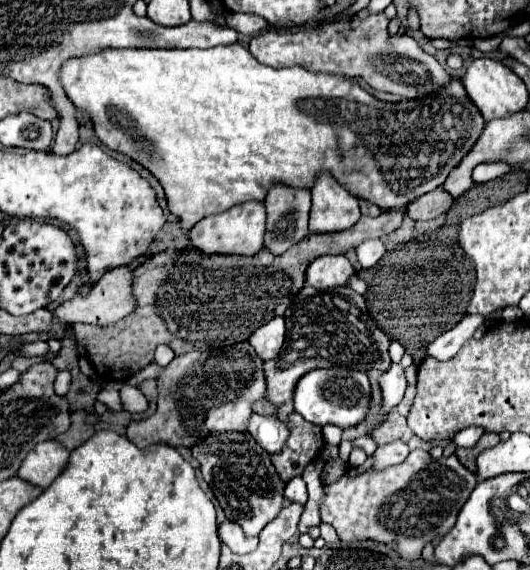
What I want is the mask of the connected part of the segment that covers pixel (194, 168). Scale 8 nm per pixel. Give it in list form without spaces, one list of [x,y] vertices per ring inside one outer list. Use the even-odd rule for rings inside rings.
[[[231,43],[231,45],[217,45],[213,49],[109,49],[101,51],[99,55],[91,55],[85,59],[69,59],[65,67],[61,67],[61,85],[67,93],[67,97],[73,101],[75,107],[87,111],[93,117],[93,129],[95,135],[101,139],[103,145],[107,145],[111,151],[125,153],[145,169],[149,169],[157,181],[161,183],[165,197],[167,197],[167,207],[169,211],[179,219],[181,231],[189,231],[197,221],[223,213],[239,203],[245,201],[263,201],[267,191],[281,183],[287,187],[297,187],[297,189],[311,189],[315,179],[323,173],[329,171],[335,181],[345,187],[353,197],[365,199],[373,205],[377,205],[383,211],[399,209],[415,201],[417,197],[437,189],[439,185],[445,183],[447,175],[461,163],[461,159],[473,149],[477,139],[483,133],[485,119],[481,111],[475,107],[475,103],[469,99],[463,81],[461,79],[451,79],[447,87],[437,89],[435,93],[417,97],[417,99],[403,99],[399,103],[387,103],[379,101],[371,93],[367,93],[359,83],[353,79],[347,79],[343,75],[333,75],[333,73],[311,73],[303,67],[289,67],[289,69],[273,69],[269,65],[259,63],[241,43]],[[385,153],[387,153],[387,185],[385,185]]]

